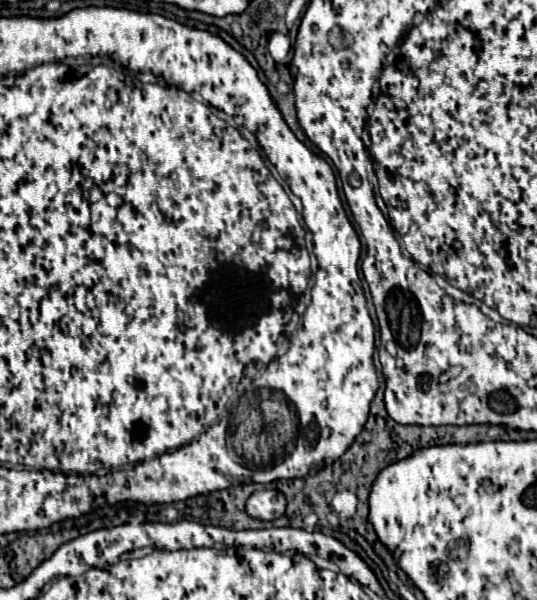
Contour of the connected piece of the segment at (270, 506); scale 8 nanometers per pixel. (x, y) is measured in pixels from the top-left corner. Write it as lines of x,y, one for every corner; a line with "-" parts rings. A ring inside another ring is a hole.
276,488
254,492
246,502
246,512
258,520
276,520
286,510
286,498

